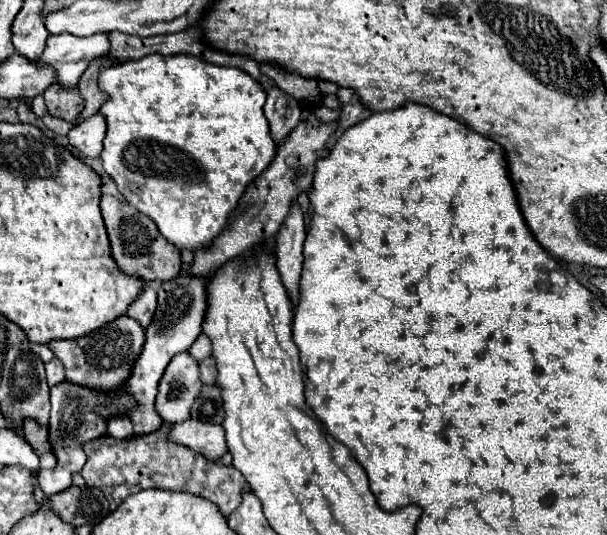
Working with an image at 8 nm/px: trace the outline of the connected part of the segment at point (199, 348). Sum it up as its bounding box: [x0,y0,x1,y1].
[188,334,210,360]

